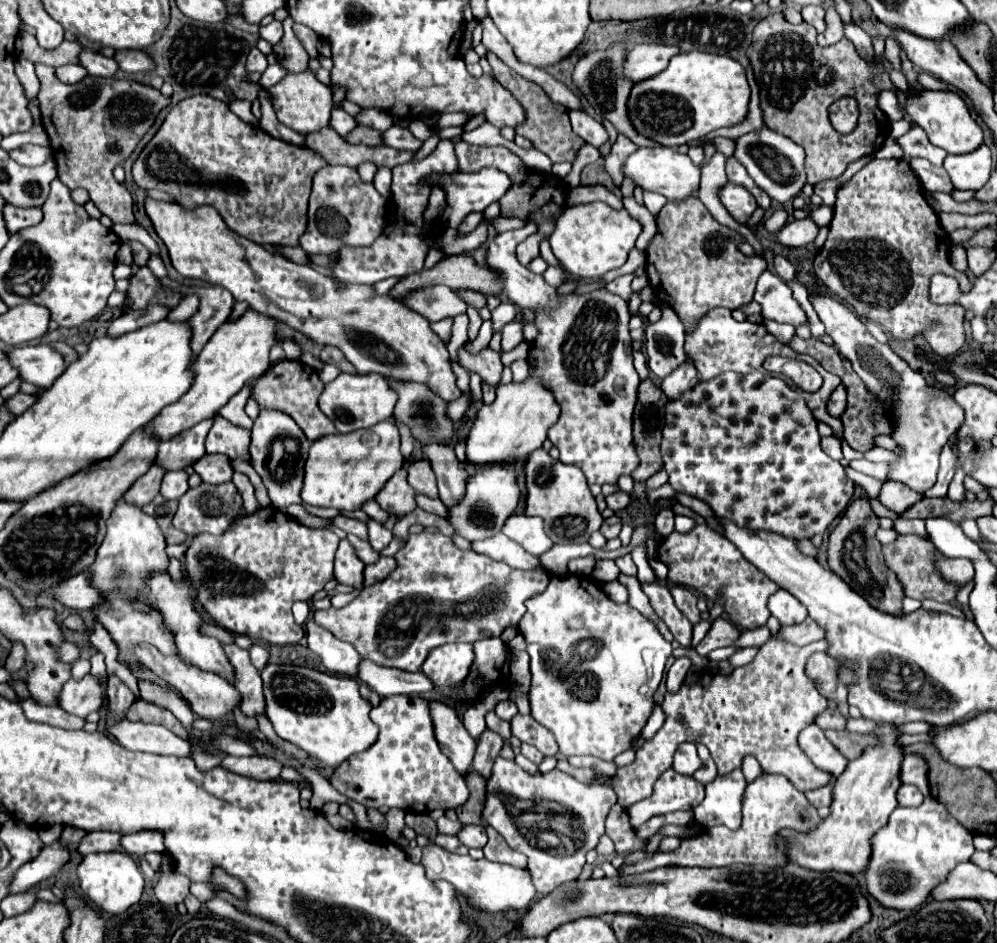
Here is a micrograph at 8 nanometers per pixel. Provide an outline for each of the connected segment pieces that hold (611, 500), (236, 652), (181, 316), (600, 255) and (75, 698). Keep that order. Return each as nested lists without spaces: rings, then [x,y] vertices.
[[[616,491],[616,493],[606,497],[606,503],[616,513],[616,511],[620,511],[620,509],[624,509],[624,507],[628,507],[632,503],[632,495],[626,493],[626,491]]]
[[[224,645],[224,653],[228,655],[230,663],[236,665],[238,677],[236,677],[236,689],[242,695],[242,707],[240,711],[246,717],[266,717],[266,701],[262,695],[262,679],[258,669],[250,663],[248,651],[236,647],[236,645]]]
[[[184,295],[184,299],[180,301],[180,305],[176,309],[172,309],[168,313],[166,319],[172,319],[172,321],[186,321],[188,317],[192,317],[192,313],[196,311],[198,307],[198,301],[194,295]]]
[[[594,201],[564,209],[556,221],[554,233],[550,235],[550,245],[566,271],[578,277],[598,277],[626,263],[626,257],[634,247],[640,231],[642,225],[632,219],[626,209],[616,211],[602,201]]]
[[[88,673],[84,679],[68,679],[60,691],[60,707],[72,715],[86,717],[102,709],[106,699],[106,677]]]

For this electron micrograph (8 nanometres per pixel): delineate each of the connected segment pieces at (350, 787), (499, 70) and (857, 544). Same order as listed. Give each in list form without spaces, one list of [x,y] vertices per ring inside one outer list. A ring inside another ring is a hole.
[[[392,695],[392,697],[382,697],[380,705],[372,709],[372,719],[380,727],[378,739],[368,751],[362,751],[360,755],[348,757],[344,763],[340,763],[332,777],[330,783],[346,797],[362,803],[368,809],[376,807],[396,807],[402,811],[412,811],[412,813],[430,813],[434,809],[456,809],[468,799],[468,787],[462,779],[462,775],[452,767],[452,763],[442,755],[434,731],[432,731],[432,721],[428,715],[428,699],[420,695]]]
[[[488,51],[486,55],[490,67],[492,67],[492,73],[496,77],[496,81],[500,85],[504,85],[508,91],[512,91],[516,95],[516,99],[522,103],[522,107],[526,109],[526,115],[528,119],[516,129],[518,135],[530,139],[534,143],[534,147],[542,153],[546,153],[552,163],[558,163],[558,161],[574,161],[580,145],[584,143],[584,139],[580,139],[574,131],[572,131],[572,125],[570,125],[570,119],[568,119],[568,109],[562,107],[562,105],[556,105],[540,85],[524,79],[522,75],[518,75],[516,71],[512,71],[500,57],[496,57],[494,53]]]
[[[866,497],[854,499],[846,507],[840,523],[830,531],[826,551],[828,567],[840,579],[844,579],[858,595],[864,595],[864,599],[868,599],[872,607],[896,615],[900,613],[904,595],[900,583],[896,583],[896,577],[892,575],[892,571],[888,571],[888,567],[884,567],[884,559],[880,559],[880,543],[874,537],[876,529],[878,529],[878,517],[870,511],[868,499]]]

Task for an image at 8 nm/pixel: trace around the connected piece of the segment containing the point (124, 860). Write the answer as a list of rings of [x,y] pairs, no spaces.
[[[122,851],[86,855],[78,865],[78,879],[80,879],[82,893],[106,913],[124,913],[128,907],[140,901],[140,895],[144,889],[144,877],[136,861]]]

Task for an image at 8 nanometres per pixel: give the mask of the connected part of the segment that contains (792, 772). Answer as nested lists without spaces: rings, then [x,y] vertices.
[[[770,617],[766,625],[772,635],[760,647],[754,661],[734,669],[728,677],[700,673],[692,687],[682,685],[678,693],[666,693],[660,705],[666,713],[666,723],[636,751],[632,765],[618,767],[616,775],[610,777],[610,787],[618,795],[618,805],[630,807],[650,797],[656,779],[672,767],[672,755],[684,741],[706,745],[720,775],[726,775],[732,767],[740,767],[742,757],[750,753],[760,761],[764,771],[788,777],[800,791],[812,791],[832,781],[832,775],[818,769],[796,743],[802,725],[814,723],[814,717],[828,707],[828,701],[804,675],[806,657],[810,653],[826,652],[828,643],[821,640],[796,647],[776,639],[780,629],[776,617]]]

